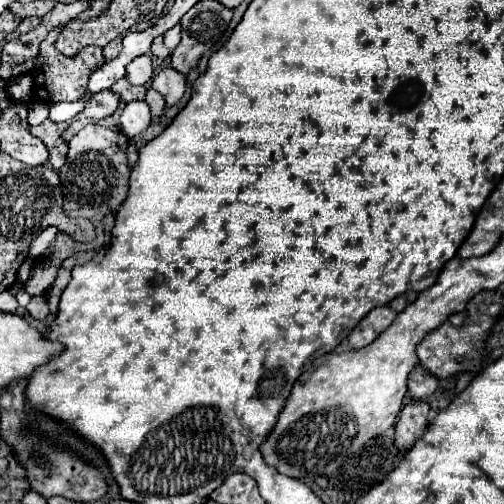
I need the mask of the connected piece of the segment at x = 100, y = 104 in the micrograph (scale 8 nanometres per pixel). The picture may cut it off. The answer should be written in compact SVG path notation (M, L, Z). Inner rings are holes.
M102 90L90 98L86 108L78 114L78 118L92 118L92 120L102 120L114 114L118 108L118 96L112 90Z

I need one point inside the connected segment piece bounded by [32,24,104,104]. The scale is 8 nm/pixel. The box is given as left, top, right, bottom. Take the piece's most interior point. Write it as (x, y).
(56, 78)

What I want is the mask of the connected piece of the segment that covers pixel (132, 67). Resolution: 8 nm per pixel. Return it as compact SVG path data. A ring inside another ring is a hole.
M148 54L134 58L126 68L126 80L130 84L150 84L152 76L154 76L154 70L152 70L152 60Z

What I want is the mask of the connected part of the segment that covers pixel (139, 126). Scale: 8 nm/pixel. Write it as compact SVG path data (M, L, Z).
M130 102L126 104L120 122L122 122L122 132L132 138L136 134L140 134L142 130L146 130L150 126L150 108L146 102Z

